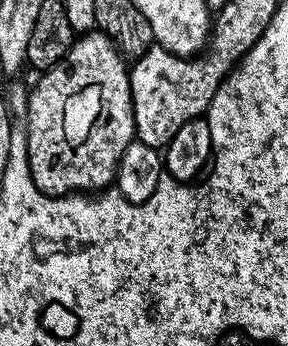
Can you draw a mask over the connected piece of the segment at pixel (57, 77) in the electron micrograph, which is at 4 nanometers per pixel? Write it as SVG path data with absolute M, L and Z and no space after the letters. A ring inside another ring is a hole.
M96 29L76 38L75 44L57 65L38 76L35 88L27 97L25 130L29 173L47 195L98 193L110 188L121 153L135 139L135 118L131 108L131 77L128 64L120 55L112 39Z

